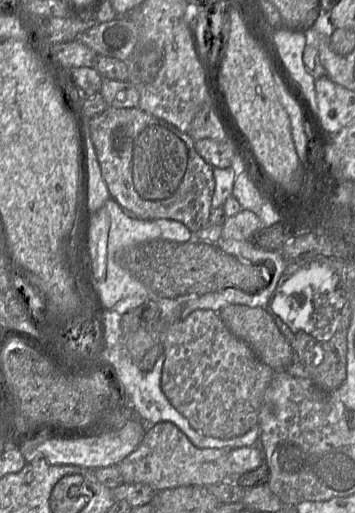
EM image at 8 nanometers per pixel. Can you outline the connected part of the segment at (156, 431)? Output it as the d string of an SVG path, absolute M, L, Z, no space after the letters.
M173 423L146 425L138 447L123 459L118 468L125 483L143 483L156 491L180 486L215 486L228 480L228 456L233 449L198 448Z

